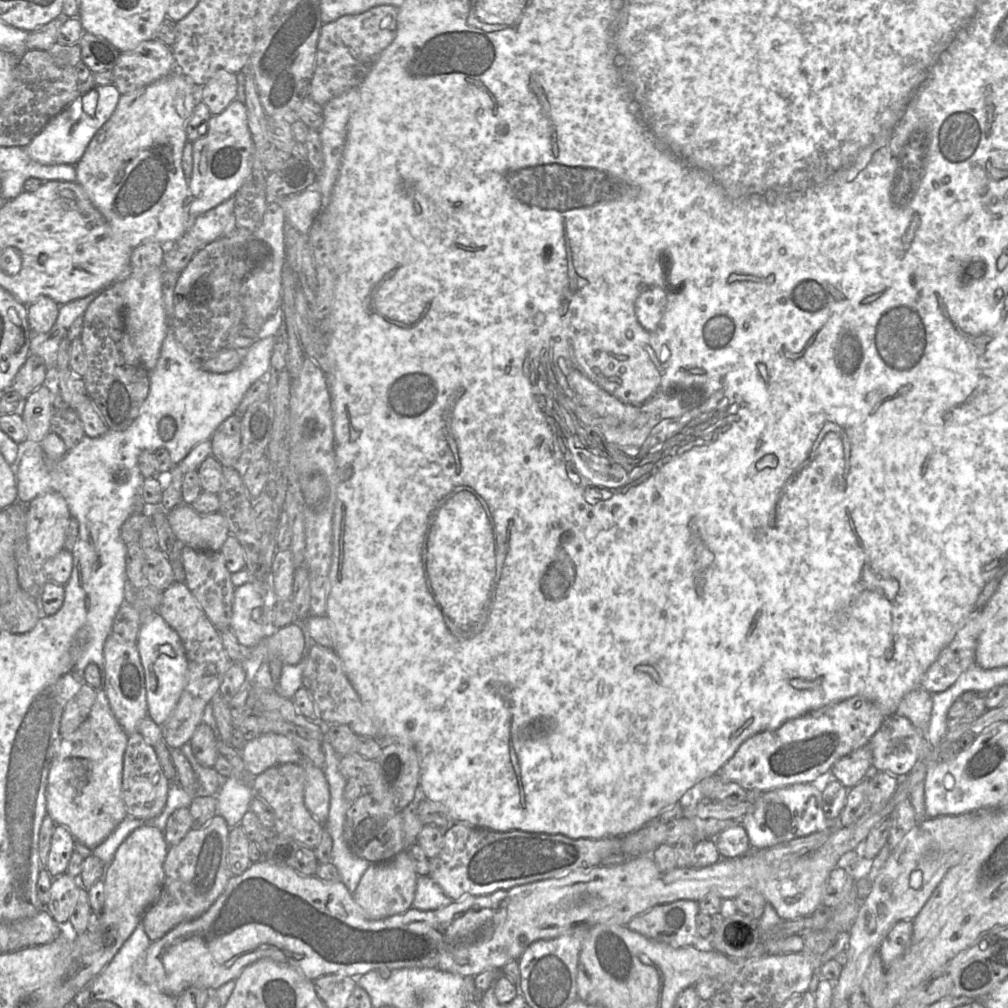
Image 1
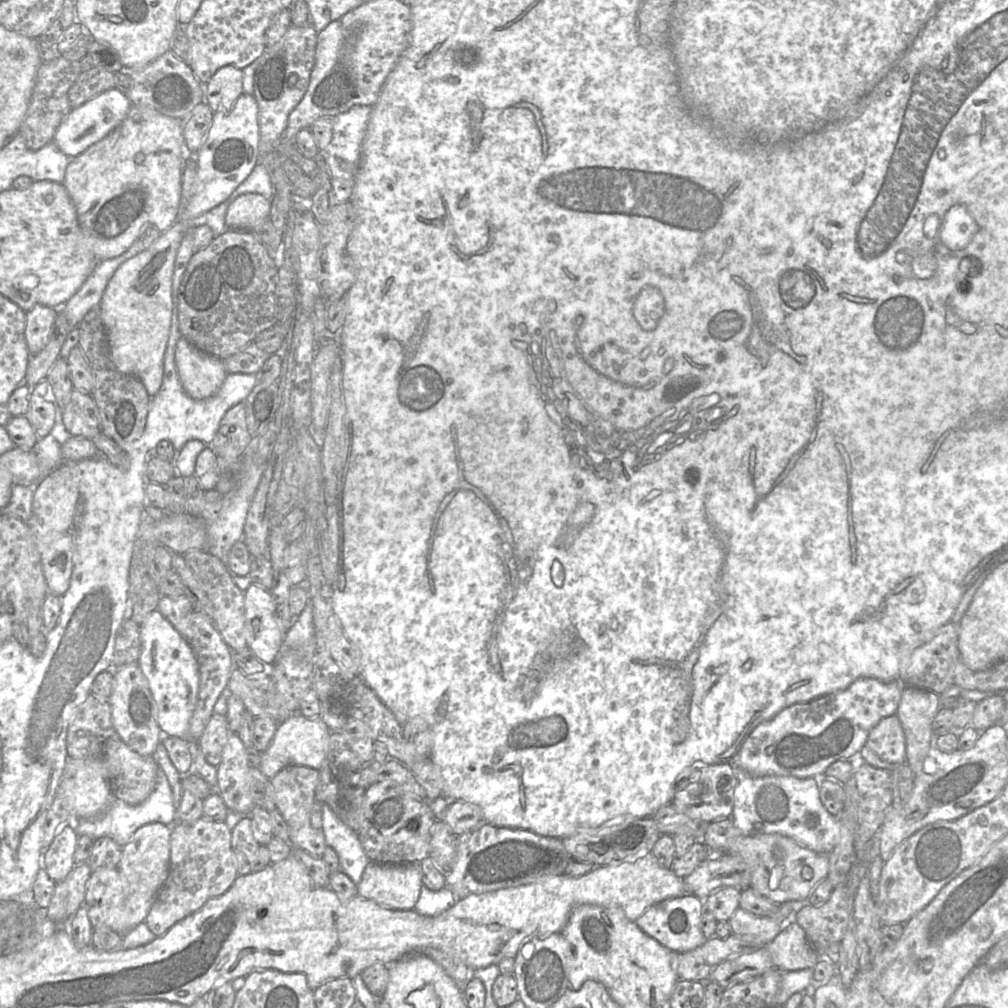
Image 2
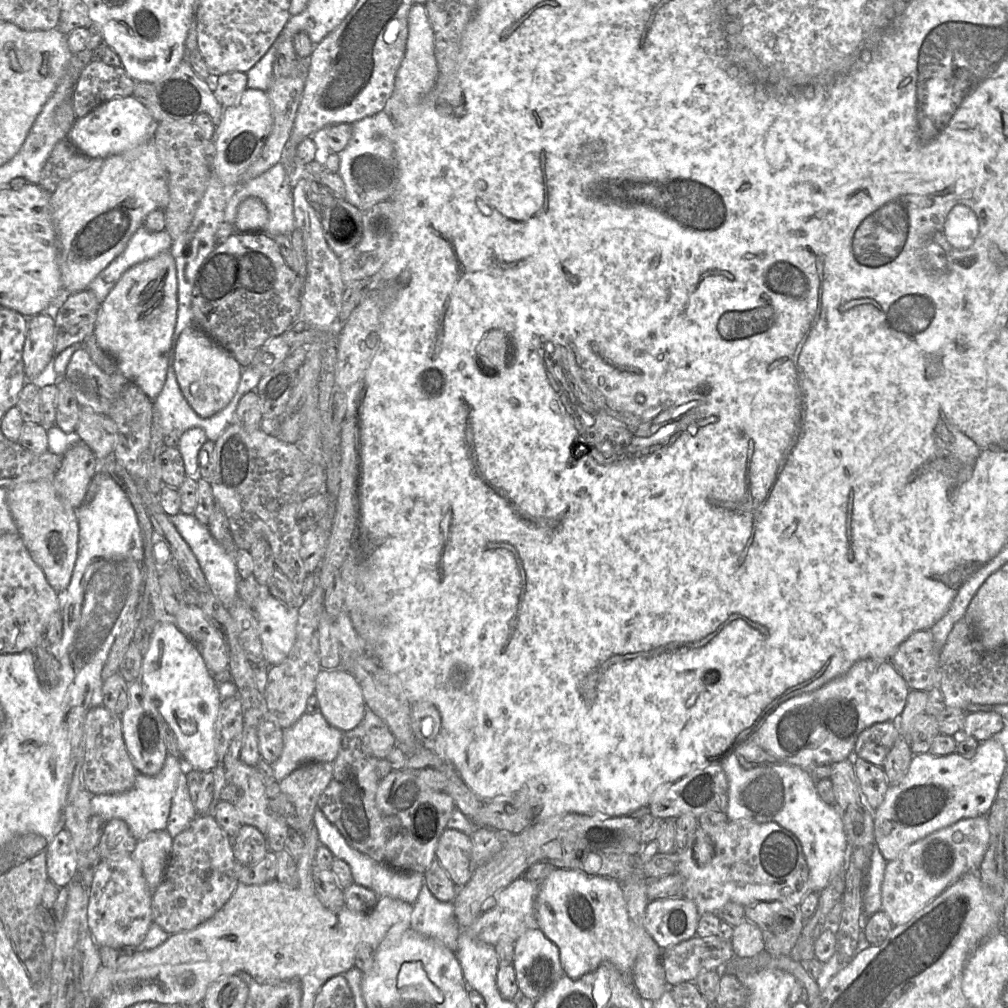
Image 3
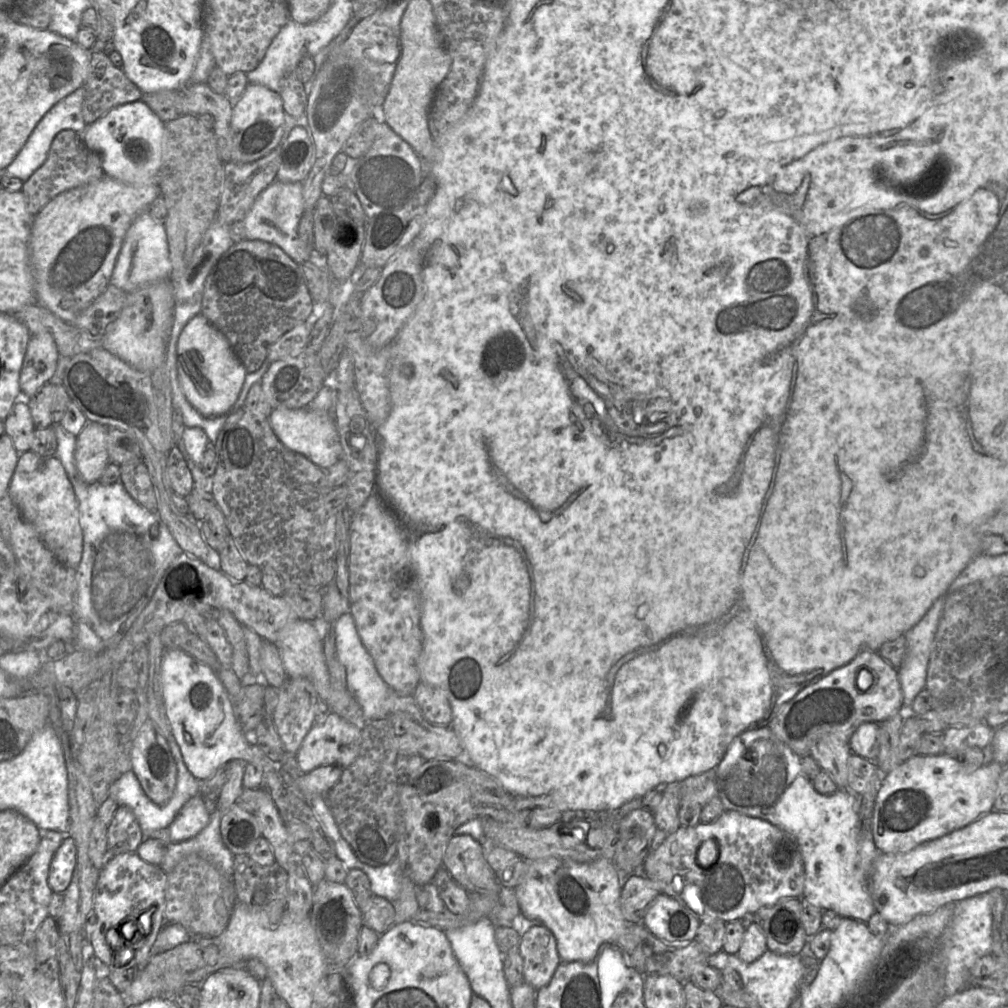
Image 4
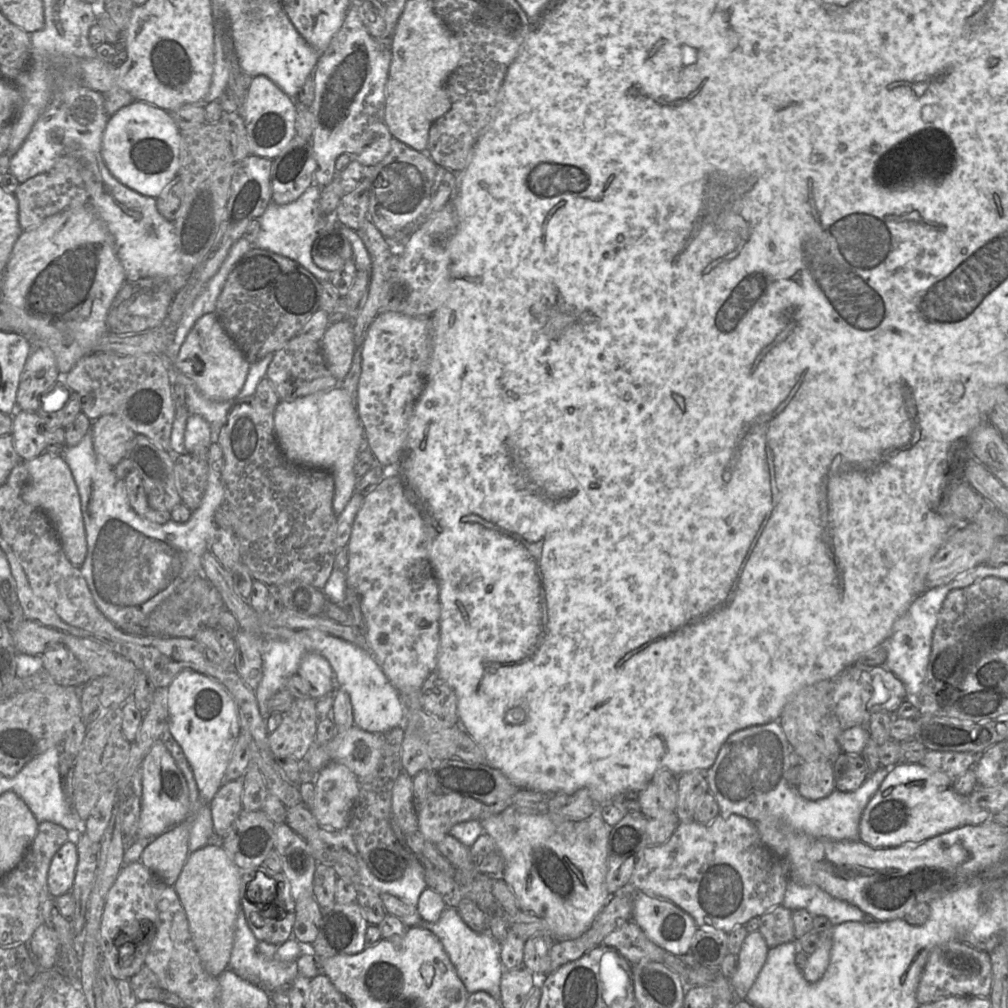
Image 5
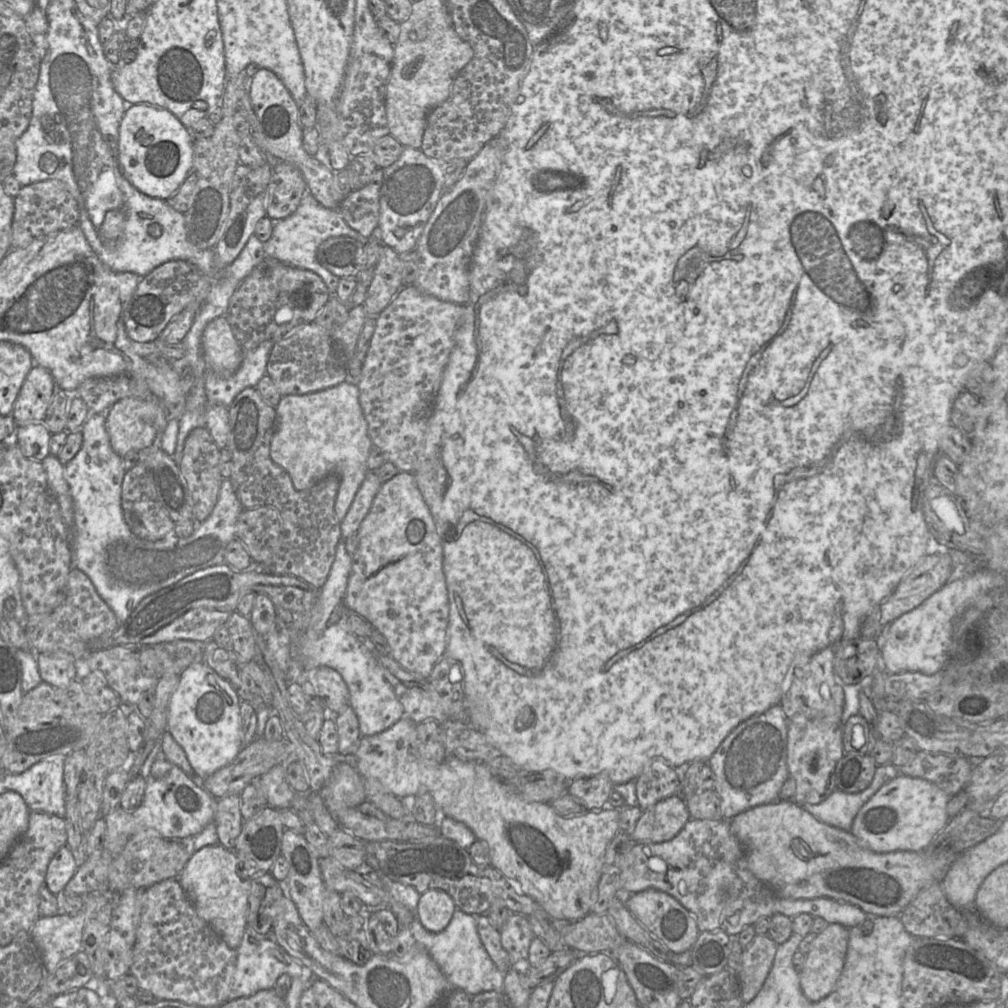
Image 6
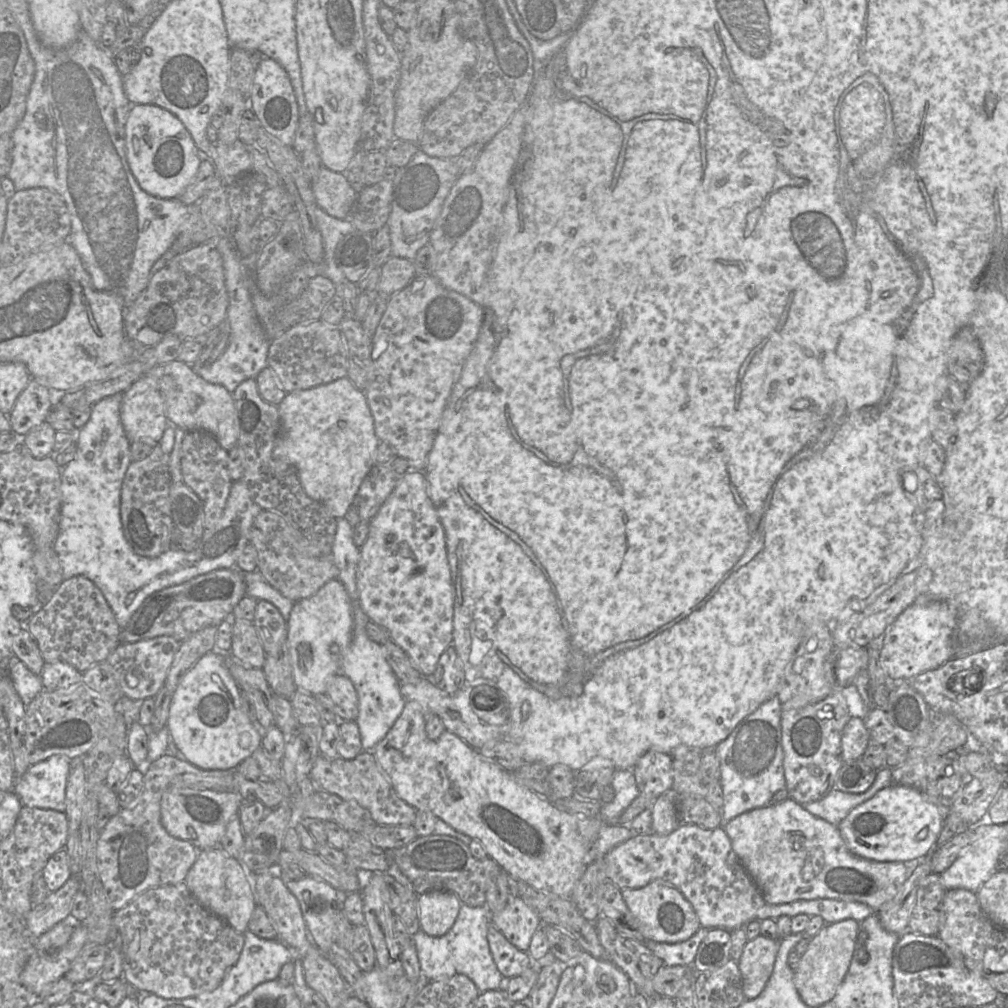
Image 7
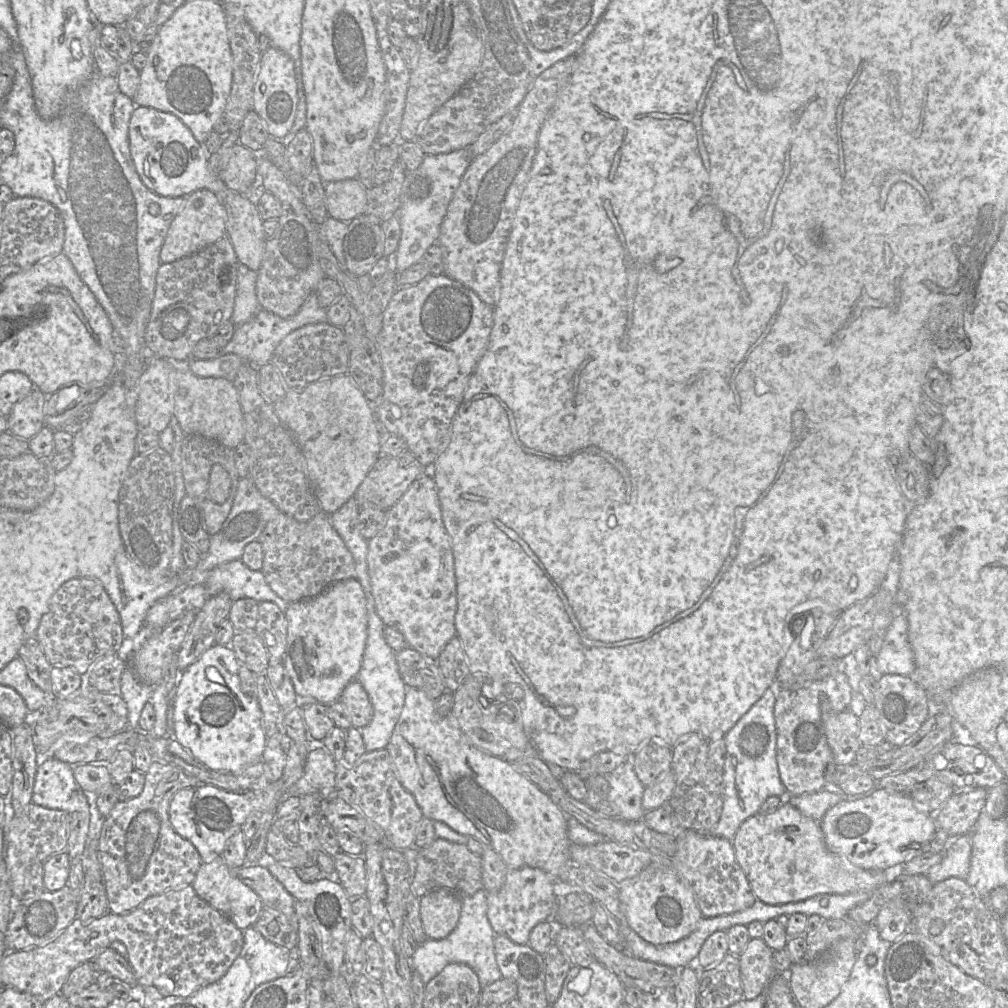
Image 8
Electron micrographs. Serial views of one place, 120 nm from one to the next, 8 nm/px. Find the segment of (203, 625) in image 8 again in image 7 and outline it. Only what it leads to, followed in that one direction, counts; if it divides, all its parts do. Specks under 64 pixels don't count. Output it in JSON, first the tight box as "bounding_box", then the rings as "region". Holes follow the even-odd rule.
{"bounding_box":[164,626,218,692],"region":[[[206,626],[180,643],[167,672],[164,686],[174,692],[184,675],[205,654],[215,650],[218,626]]]}

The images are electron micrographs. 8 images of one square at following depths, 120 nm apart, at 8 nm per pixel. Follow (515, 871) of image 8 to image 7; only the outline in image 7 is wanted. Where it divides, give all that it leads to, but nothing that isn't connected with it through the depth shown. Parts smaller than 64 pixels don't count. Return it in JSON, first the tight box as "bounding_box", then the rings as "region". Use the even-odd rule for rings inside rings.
{"bounding_box":[490,895,543,952],"region":[[[509,895],[506,907],[490,914],[493,924],[516,948],[528,952],[534,933],[543,925],[537,913],[519,897]]]}

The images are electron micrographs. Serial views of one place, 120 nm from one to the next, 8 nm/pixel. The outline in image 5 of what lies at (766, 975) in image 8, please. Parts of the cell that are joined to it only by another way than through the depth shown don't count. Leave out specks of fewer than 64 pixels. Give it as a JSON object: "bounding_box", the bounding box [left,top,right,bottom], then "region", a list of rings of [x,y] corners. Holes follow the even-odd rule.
{"bounding_box":[730,930,769,1000],"region":[[[757,930],[747,934],[737,954],[737,970],[730,979],[737,999],[744,1000],[764,966],[769,947]]]}

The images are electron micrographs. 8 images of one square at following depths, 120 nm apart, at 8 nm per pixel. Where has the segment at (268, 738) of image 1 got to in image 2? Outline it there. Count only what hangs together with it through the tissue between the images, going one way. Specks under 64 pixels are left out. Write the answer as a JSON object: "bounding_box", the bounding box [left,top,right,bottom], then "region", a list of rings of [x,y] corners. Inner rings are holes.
{"bounding_box":[259,713,330,779],"region":[[[300,713],[292,714],[278,724],[269,748],[261,754],[259,770],[268,779],[274,777],[281,769],[290,765],[300,765],[319,770],[327,757],[330,730],[319,718],[308,719]]]}

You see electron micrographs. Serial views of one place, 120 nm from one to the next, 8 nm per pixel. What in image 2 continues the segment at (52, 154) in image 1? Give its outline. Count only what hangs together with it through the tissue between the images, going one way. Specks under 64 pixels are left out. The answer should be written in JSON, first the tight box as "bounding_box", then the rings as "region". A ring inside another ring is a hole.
{"bounding_box":[52,88,132,157],"region":[[[118,88],[102,92],[81,106],[72,108],[58,127],[52,141],[68,157],[77,157],[119,126],[128,115],[131,107],[132,104],[127,95]]]}

